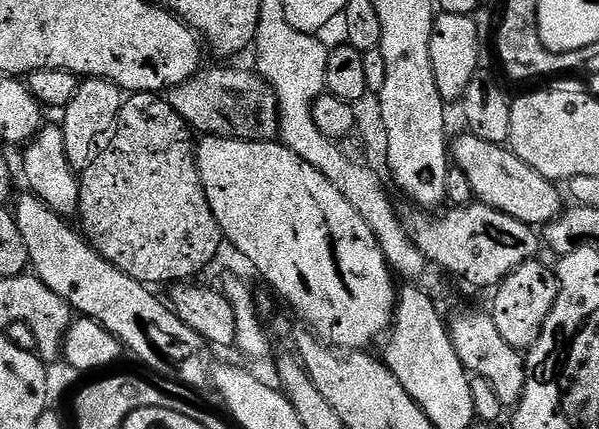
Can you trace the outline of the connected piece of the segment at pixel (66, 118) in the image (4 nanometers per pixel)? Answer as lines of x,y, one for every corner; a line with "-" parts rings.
101,77
84,80
73,99
62,110
61,128
65,139
65,155
69,159
72,169
82,171
87,169
97,159
97,155
109,143
115,134
115,124
125,100
124,90
114,85
112,81
105,81

